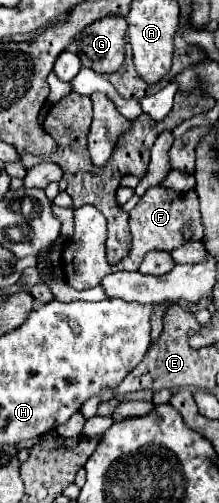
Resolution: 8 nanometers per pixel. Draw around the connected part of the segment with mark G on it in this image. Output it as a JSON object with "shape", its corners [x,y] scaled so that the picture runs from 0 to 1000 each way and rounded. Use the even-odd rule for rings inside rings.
{"shape":[[[484,32],[393,52],[347,72],[347,103],[384,131],[447,147],[511,147],[566,123],[575,40],[557,32]]]}

